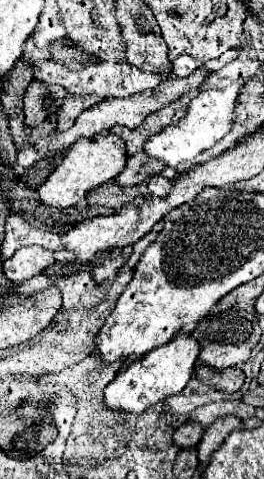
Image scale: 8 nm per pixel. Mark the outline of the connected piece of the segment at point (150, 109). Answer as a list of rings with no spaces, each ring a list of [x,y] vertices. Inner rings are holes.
[[[240,47],[228,49],[228,51],[222,53],[218,59],[212,59],[212,61],[204,63],[204,65],[202,65],[200,69],[196,69],[190,77],[168,77],[168,79],[164,79],[156,89],[142,91],[142,93],[136,93],[136,95],[130,95],[130,97],[122,97],[122,99],[120,99],[120,97],[104,99],[104,101],[98,103],[96,107],[92,107],[92,109],[84,111],[80,117],[76,117],[76,121],[74,121],[74,125],[72,125],[70,129],[66,129],[66,131],[62,131],[62,133],[54,131],[52,135],[46,135],[46,137],[42,137],[34,147],[36,147],[36,149],[44,149],[44,151],[56,151],[56,149],[62,149],[62,147],[70,147],[78,137],[92,137],[92,135],[96,135],[96,133],[108,131],[108,129],[114,127],[114,125],[126,125],[126,127],[130,127],[130,129],[132,129],[132,127],[138,127],[148,115],[152,115],[152,113],[158,111],[160,107],[166,107],[166,105],[178,101],[180,95],[188,93],[190,89],[198,89],[198,87],[208,79],[208,75],[210,75],[212,71],[218,71],[218,69],[222,69],[224,65],[228,65],[230,61],[234,61],[234,59],[240,55],[240,51],[242,51]],[[174,91],[176,91],[176,95],[174,95]]]

